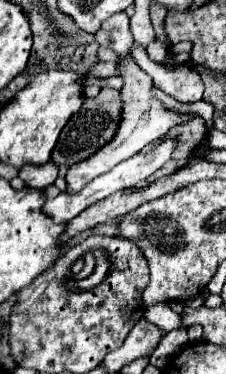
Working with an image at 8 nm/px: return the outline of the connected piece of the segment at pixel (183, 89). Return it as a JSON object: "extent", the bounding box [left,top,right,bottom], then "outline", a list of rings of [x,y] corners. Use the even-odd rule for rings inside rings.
{"extent":[132,45,204,103],"outline":[[[138,45],[132,47],[132,57],[152,77],[154,85],[160,87],[164,93],[172,95],[182,103],[194,103],[202,99],[204,83],[202,83],[202,77],[194,71],[194,67],[188,67],[188,65],[166,67],[166,65],[154,63],[146,55],[146,51]]]}

